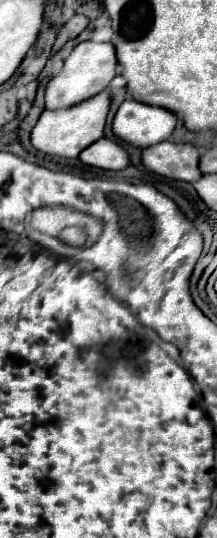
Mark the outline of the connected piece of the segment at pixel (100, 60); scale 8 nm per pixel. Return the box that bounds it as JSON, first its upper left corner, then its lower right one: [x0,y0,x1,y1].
[45,41,117,111]

